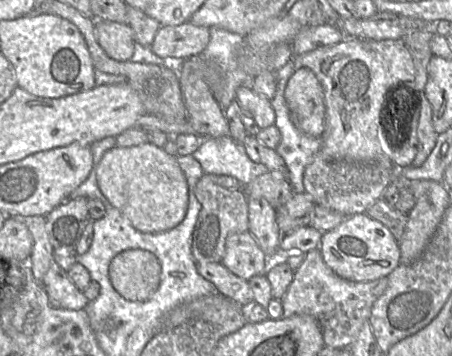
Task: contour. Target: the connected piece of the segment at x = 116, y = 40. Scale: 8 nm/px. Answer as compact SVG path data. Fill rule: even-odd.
M95 20L94 28L99 46L115 61L128 61L135 48L134 32L128 23Z

